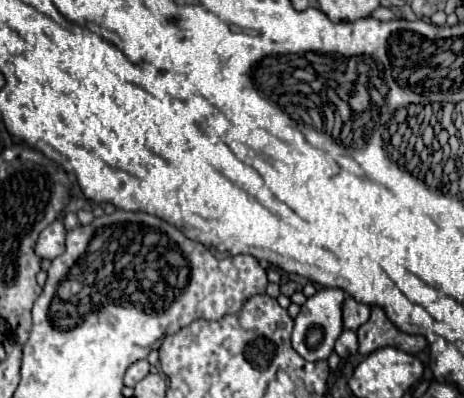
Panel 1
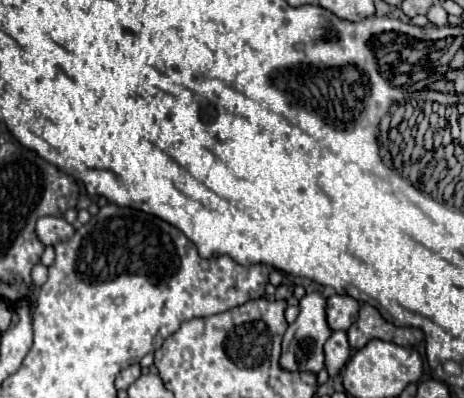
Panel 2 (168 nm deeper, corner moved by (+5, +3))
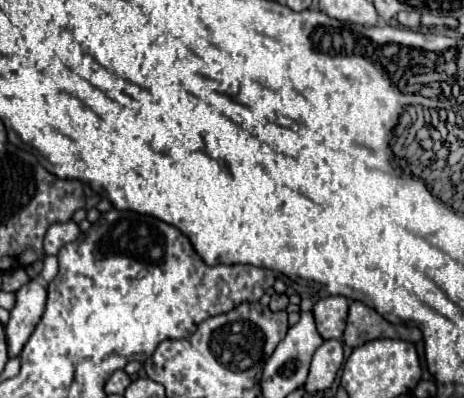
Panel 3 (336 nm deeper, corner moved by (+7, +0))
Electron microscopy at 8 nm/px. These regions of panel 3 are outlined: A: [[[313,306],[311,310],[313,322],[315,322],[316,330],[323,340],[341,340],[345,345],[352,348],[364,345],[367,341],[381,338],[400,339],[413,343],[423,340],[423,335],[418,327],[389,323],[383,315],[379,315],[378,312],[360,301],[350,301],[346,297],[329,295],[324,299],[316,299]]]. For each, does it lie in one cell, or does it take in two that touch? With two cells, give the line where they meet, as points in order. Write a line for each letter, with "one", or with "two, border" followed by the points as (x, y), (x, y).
A: two, border (350, 301), (348, 303), (342, 340)

